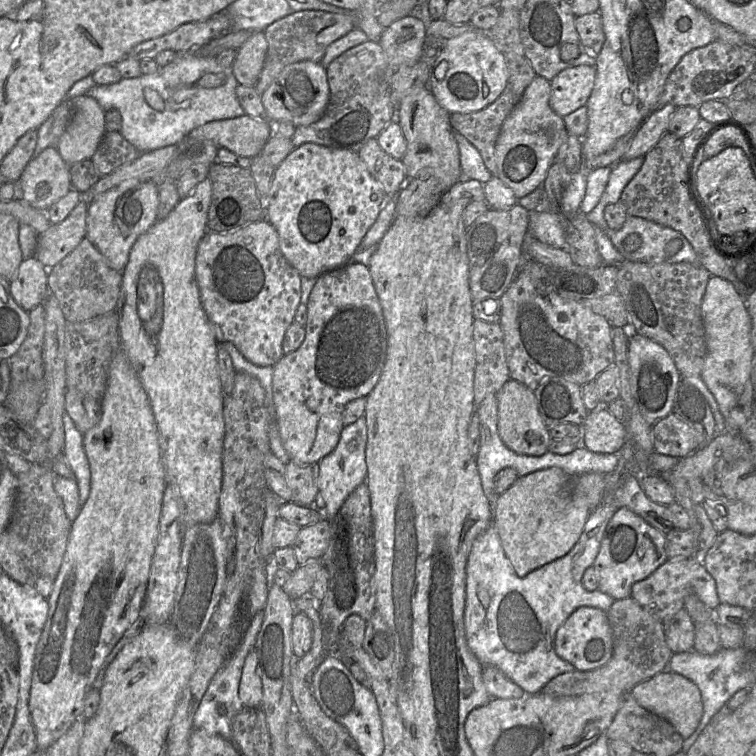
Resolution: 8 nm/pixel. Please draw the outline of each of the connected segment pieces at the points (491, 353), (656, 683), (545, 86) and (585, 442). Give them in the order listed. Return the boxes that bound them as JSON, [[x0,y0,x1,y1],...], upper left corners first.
[[473,319,510,408],[629,670,703,739],[496,75,569,199],[581,406,627,454]]

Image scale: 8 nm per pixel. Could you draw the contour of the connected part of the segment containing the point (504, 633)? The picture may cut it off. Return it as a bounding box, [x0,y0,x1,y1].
[464,479,619,694]

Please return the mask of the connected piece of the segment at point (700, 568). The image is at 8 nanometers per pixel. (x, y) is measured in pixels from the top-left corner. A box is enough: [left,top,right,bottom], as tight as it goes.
[630,552,720,621]

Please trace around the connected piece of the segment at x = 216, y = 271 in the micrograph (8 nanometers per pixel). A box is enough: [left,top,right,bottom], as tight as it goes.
[195,219,301,366]

